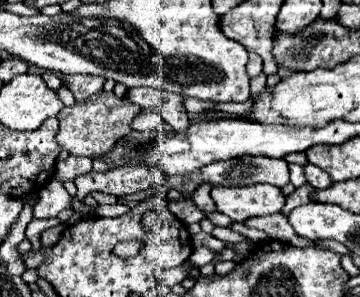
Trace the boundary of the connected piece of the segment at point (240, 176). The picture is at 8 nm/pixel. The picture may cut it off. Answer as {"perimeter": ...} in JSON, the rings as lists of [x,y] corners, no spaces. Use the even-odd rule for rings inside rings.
{"perimeter":[[[240,156],[220,164],[208,164],[200,174],[202,180],[212,186],[248,186],[254,182],[266,182],[282,188],[288,184],[286,160],[266,156]]]}

